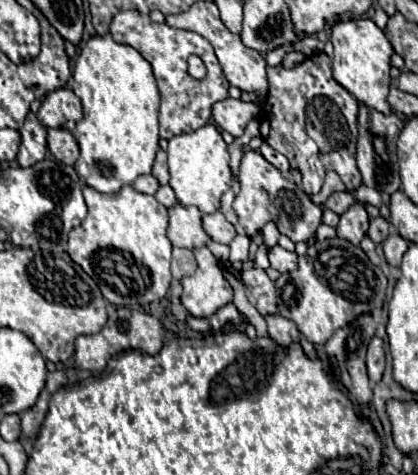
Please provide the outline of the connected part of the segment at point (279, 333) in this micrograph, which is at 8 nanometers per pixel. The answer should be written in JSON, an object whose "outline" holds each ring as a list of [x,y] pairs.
{"outline":[[[275,313],[275,315],[265,315],[265,321],[269,337],[279,345],[287,347],[291,341],[299,341],[299,329],[295,327],[295,323],[291,323],[291,319]]]}

